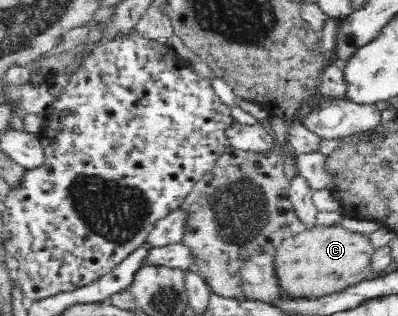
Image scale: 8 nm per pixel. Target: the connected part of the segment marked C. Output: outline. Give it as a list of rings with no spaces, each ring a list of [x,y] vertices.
[[[315,225],[306,232],[298,232],[297,235],[289,237],[281,246],[278,247],[276,256],[276,267],[281,286],[286,290],[287,297],[311,298],[333,293],[343,292],[349,287],[358,285],[366,280],[377,279],[381,273],[374,271],[375,247],[371,243],[371,237],[363,233],[349,231],[345,227]]]

